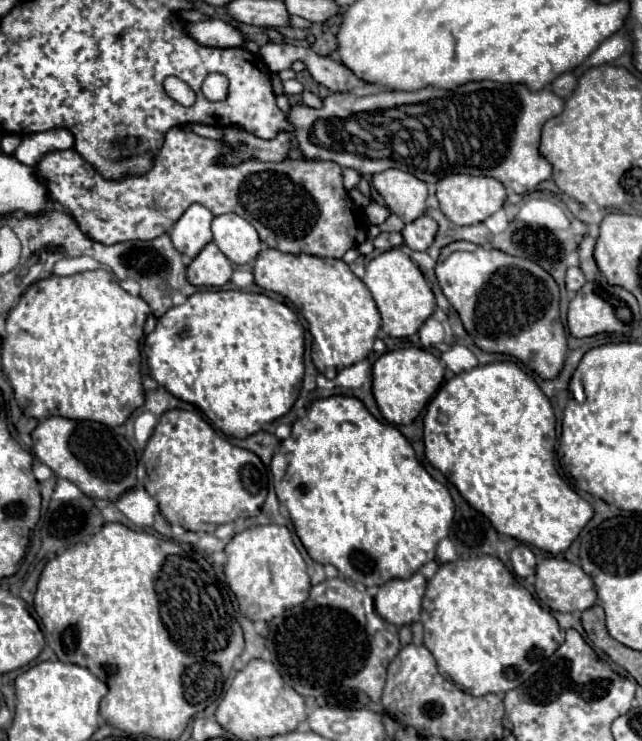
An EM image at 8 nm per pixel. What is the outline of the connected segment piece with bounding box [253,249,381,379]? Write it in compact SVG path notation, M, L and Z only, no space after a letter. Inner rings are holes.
M265 249L255 259L253 277L261 289L287 297L309 321L309 331L313 335L311 357L317 371L327 379L333 379L337 371L363 361L373 349L381 317L369 289L345 261L309 253L291 255L277 249Z

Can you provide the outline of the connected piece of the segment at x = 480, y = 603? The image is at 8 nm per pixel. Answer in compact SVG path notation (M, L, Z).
M491 555L443 563L435 577L427 581L420 622L425 629L423 645L433 653L435 667L445 679L471 695L495 693L501 695L501 699L504 699L505 691L523 685L539 671L545 659L549 659L565 640L565 630L559 627L551 612L517 583L513 573L497 557Z

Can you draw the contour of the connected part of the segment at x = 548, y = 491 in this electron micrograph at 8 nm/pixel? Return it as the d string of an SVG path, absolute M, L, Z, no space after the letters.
M513 361L477 365L449 379L431 399L425 413L425 457L459 493L483 513L501 535L535 545L549 553L563 553L593 517L593 507L577 495L555 471L555 415L539 385Z

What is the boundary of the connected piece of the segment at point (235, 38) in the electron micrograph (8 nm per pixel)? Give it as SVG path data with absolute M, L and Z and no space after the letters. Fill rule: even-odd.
M219 19L187 23L187 33L191 33L191 37L207 47L243 47L247 41L237 27Z

